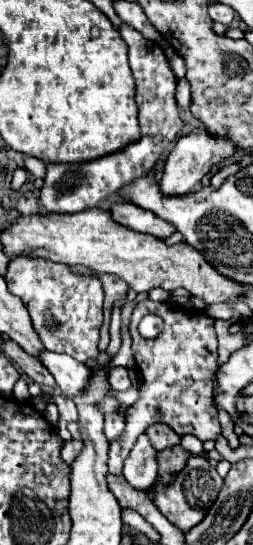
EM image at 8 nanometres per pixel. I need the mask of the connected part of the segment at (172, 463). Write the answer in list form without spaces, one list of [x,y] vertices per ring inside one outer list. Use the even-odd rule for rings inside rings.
[[[180,445],[172,447],[172,449],[164,449],[158,453],[158,479],[156,483],[170,483],[172,475],[176,475],[176,471],[180,471],[186,465],[188,455],[184,453],[184,449]]]

